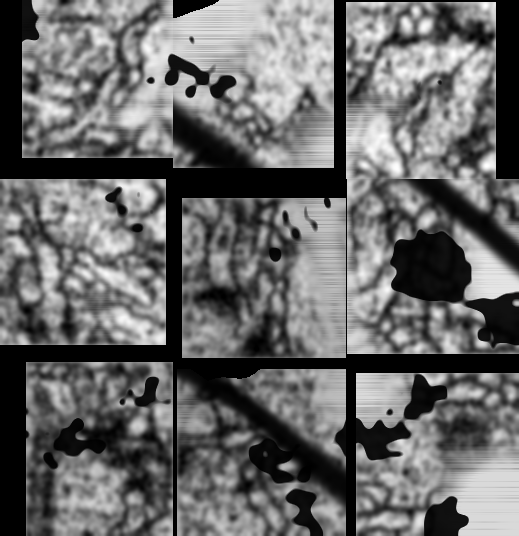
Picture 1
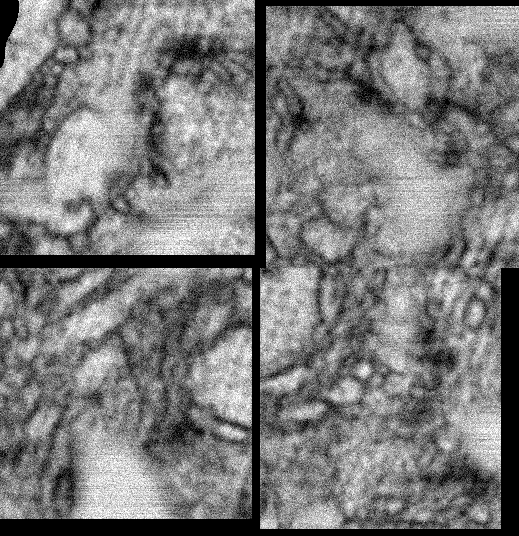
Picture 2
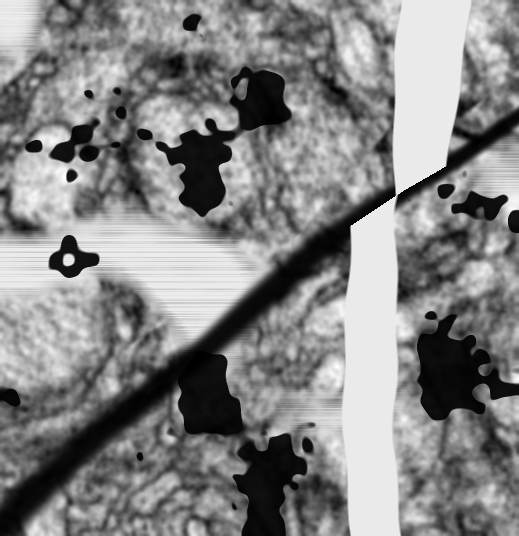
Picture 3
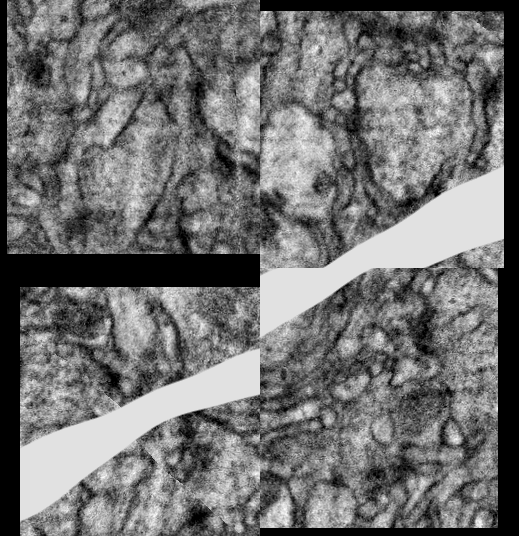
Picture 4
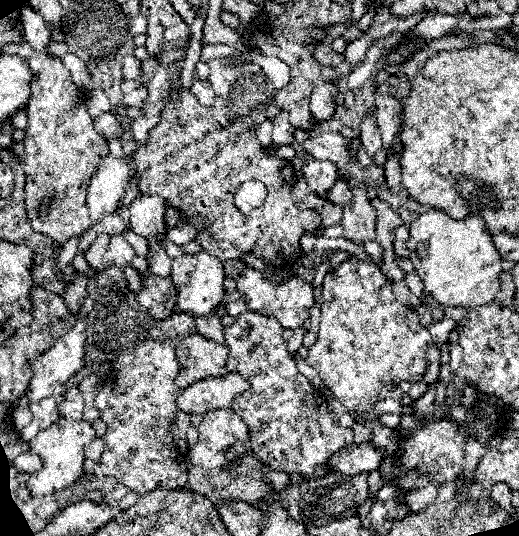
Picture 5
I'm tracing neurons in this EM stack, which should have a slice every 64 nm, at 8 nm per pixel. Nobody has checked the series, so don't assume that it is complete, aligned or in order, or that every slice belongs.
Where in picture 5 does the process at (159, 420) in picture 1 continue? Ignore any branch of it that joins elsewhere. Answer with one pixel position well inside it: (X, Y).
(205, 92)

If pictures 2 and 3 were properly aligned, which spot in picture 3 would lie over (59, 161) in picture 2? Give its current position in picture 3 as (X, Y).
(20, 175)

